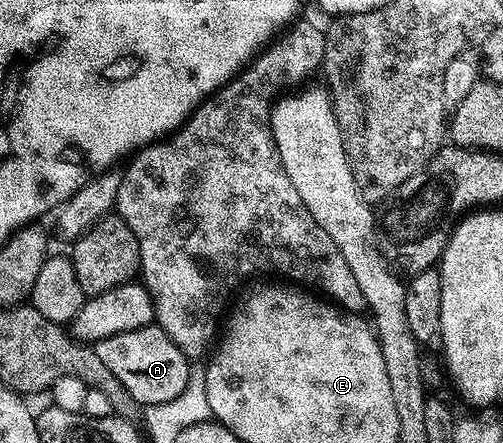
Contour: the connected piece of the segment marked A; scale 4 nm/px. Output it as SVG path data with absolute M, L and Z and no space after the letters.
M154 324L142 330L108 336L104 340L93 343L93 348L96 356L104 360L108 372L112 372L112 376L116 376L120 384L124 384L132 400L136 400L142 408L176 400L176 396L184 392L190 379L191 359L186 358L184 352L180 352L180 348L172 344L170 337Z

